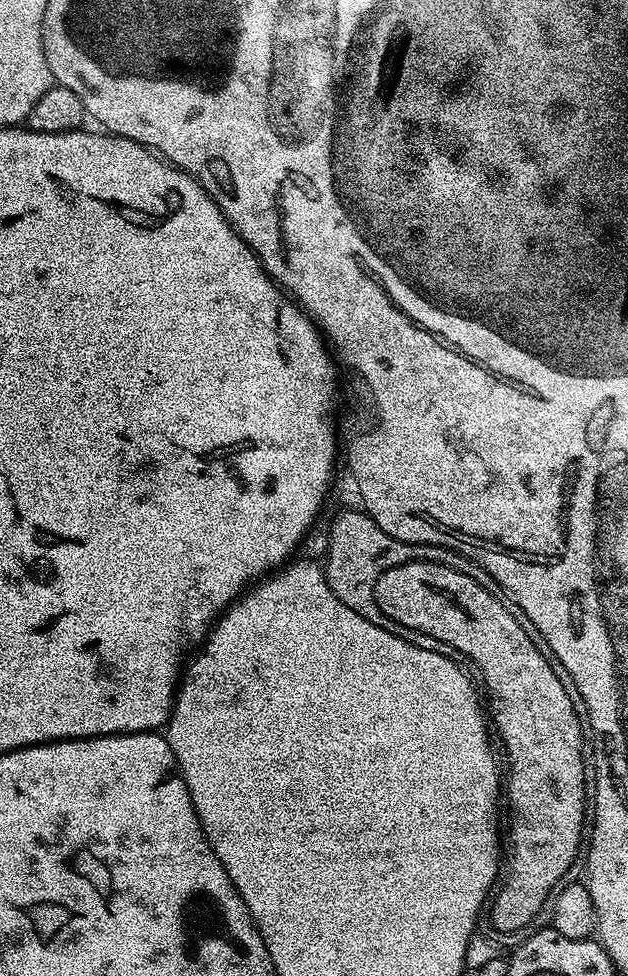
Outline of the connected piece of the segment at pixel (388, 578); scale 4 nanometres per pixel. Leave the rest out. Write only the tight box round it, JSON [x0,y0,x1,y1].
[374,560,589,937]

